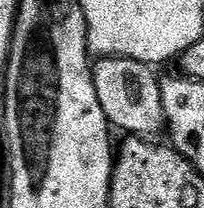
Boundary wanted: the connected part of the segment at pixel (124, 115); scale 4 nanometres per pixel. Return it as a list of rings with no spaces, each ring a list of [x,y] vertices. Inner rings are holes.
[[[101,58],[92,66],[94,92],[98,92],[98,104],[106,112],[109,123],[128,136],[156,136],[165,129],[164,109],[160,78],[146,62],[129,58]]]

